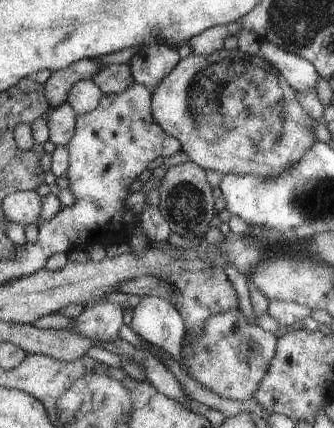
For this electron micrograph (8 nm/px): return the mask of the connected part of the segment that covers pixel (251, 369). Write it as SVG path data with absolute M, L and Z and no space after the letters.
M232 309L208 319L202 335L190 339L182 339L180 353L187 374L198 383L205 385L220 395L222 399L246 401L255 397L260 383L267 377L271 361L277 348L277 337L251 323L239 309Z

